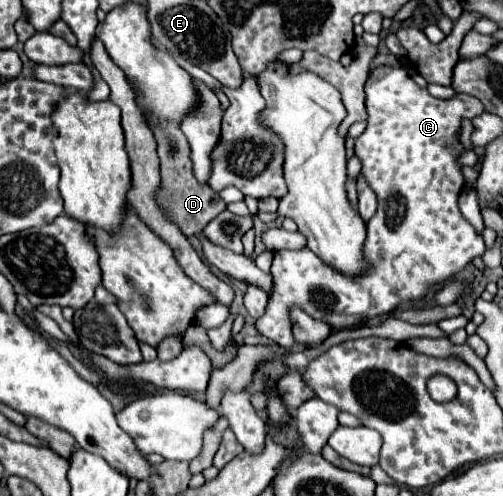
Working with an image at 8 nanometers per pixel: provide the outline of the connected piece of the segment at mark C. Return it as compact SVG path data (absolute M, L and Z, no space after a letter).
M377 66L371 70L365 84L365 106L367 106L367 128L355 140L355 154L361 158L361 172L369 186L377 194L379 208L367 222L367 244L365 254L375 266L371 272L359 278L345 278L327 264L323 264L309 248L305 250L277 250L271 266L273 274L273 296L269 298L265 316L257 320L257 330L281 346L293 344L289 308L299 306L317 320L325 320L333 328L347 328L367 318L395 310L401 302L415 302L427 296L433 284L445 282L463 270L475 256L485 252L485 242L477 236L475 228L463 218L457 208L457 198L465 184L461 164L457 158L465 152L459 142L459 128L465 118L475 118L483 112L483 104L467 94L457 94L449 100L435 98L427 88L419 88L407 74L405 68Z

